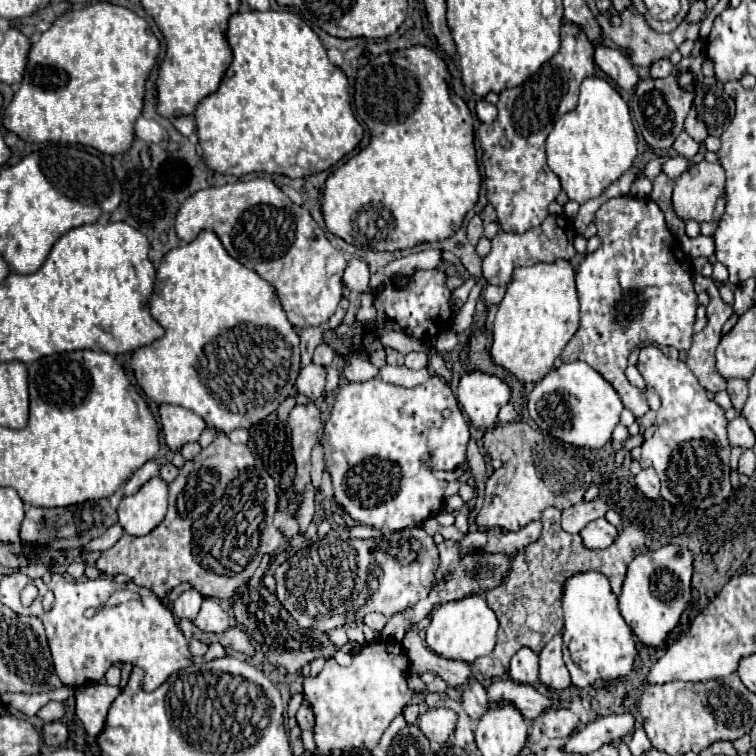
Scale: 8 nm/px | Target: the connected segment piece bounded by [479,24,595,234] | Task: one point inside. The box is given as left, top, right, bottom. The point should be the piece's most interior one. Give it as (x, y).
(520, 186)

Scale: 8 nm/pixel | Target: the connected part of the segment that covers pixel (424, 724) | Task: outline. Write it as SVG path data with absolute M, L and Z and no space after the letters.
M439 706L439 708L429 708L419 716L419 728L421 732L437 744L445 744L449 736L455 732L457 724L457 714L451 708Z

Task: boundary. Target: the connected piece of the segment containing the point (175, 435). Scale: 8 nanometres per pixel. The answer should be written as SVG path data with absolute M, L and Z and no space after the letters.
M161 404L159 414L165 442L171 450L179 450L183 444L197 442L201 432L207 428L207 424L195 412L181 406Z

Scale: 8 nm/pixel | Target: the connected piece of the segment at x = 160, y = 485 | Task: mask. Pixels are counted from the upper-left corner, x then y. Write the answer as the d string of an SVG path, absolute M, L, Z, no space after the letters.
M155 476L133 496L125 496L119 504L119 524L131 536L145 536L157 528L167 512L167 484Z

